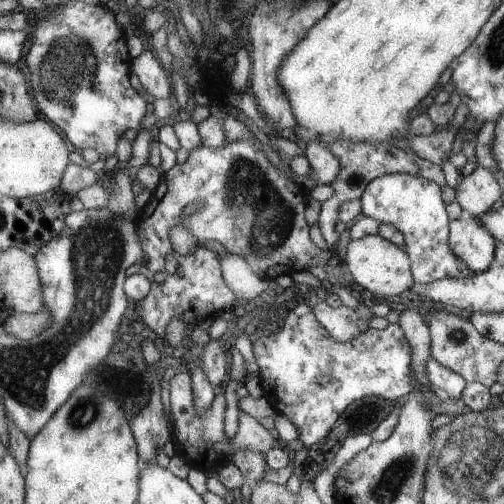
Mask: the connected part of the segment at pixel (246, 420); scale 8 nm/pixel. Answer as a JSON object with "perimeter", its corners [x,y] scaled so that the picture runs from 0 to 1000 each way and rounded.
{"perimeter":[[[474,815],[472,857],[458,871],[456,881],[464,893],[498,893],[528,901],[542,891],[544,869],[522,841],[516,841],[508,829]]]}

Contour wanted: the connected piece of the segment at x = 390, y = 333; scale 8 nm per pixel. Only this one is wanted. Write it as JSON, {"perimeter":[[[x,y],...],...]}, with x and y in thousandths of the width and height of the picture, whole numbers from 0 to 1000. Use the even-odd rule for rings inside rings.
{"perimeter":[[[595,589],[583,597],[581,605],[571,613],[571,623],[562,625],[562,629],[565,629],[565,635],[556,637],[554,651],[544,661],[524,665],[502,681],[502,702],[512,720],[512,730],[516,730],[516,752],[510,764],[518,776],[518,784],[528,790],[542,813],[567,825],[567,829],[583,841],[591,855],[589,869],[599,877],[601,885],[619,885],[619,881],[643,873],[643,869],[655,861],[655,853],[659,853],[659,845],[667,841],[667,833],[671,833],[671,825],[679,821],[679,813],[683,813],[694,798],[702,798],[706,790],[730,786],[730,782],[738,786],[738,782],[742,782],[742,786],[750,790],[784,796],[790,794],[790,790],[798,790],[798,786],[806,786],[806,782],[819,772],[813,732],[819,694],[815,687],[810,687],[812,673],[790,641],[774,641],[766,651],[756,655],[730,651],[722,655],[718,663],[710,663],[706,671],[690,675],[690,679],[667,679],[667,675],[655,667],[655,661],[627,635],[619,609],[609,603],[603,589]]]}

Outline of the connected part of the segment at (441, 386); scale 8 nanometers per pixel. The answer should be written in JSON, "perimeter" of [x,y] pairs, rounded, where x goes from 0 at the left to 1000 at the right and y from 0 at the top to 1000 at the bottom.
{"perimeter":[[[853,708],[851,718],[853,764],[859,766],[861,784],[873,794],[915,792],[917,778],[929,760],[911,742],[891,730],[869,722]]]}

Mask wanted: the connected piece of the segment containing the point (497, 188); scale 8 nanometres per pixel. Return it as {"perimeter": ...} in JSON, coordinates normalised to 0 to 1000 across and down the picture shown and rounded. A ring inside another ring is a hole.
{"perimeter":[[[948,331],[927,349],[915,349],[895,381],[923,427],[948,431],[974,417],[976,405],[996,389],[996,369],[984,361],[972,335]]]}

